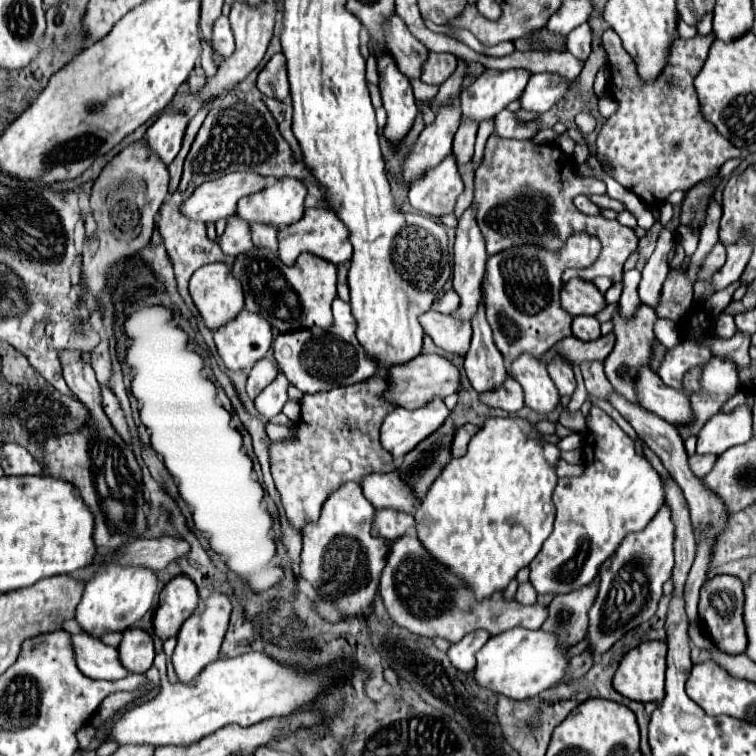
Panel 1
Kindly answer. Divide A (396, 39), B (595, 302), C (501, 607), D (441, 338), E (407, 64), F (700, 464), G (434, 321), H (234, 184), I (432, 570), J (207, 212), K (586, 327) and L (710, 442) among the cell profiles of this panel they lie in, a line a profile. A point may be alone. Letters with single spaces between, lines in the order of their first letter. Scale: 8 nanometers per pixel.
A E
B
C I
D G
F
H J
K
L

